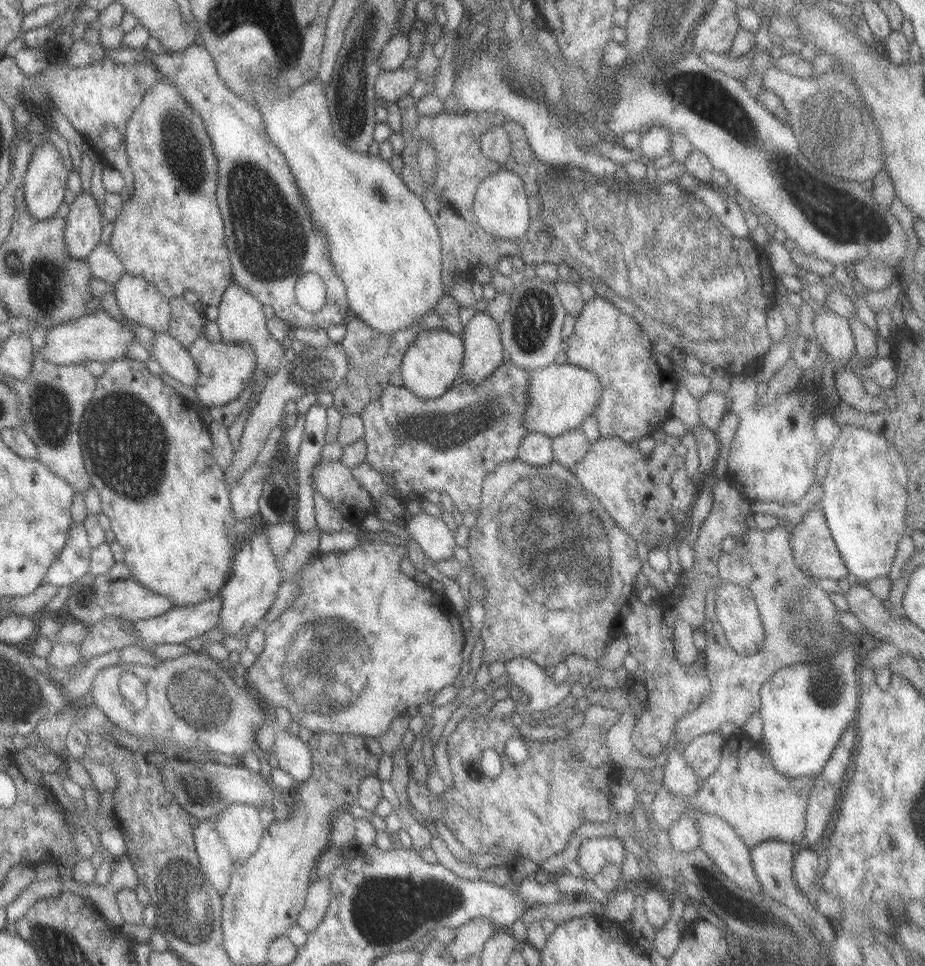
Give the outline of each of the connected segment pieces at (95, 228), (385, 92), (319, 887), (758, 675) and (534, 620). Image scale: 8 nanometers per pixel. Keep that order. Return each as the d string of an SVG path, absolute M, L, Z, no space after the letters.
M83 191L74 197L68 208L62 230L64 249L69 258L84 260L98 244L104 221L91 194Z
M396 69L382 71L374 82L374 91L377 98L383 98L388 103L395 103L410 92L418 81L414 69Z
M329 876L312 882L307 888L304 904L295 918L294 925L305 933L315 929L323 921L329 903Z
M780 521L768 529L744 530L737 537L731 552L720 552L716 564L719 580L740 584L752 592L763 629L762 645L753 654L740 655L729 648L725 640L717 638L714 613L716 594L713 588L707 589L703 624L706 647L700 655L705 657L704 671L709 693L697 707L675 721L672 728L674 746L679 742L684 746L699 735L717 732L723 722L740 727L750 714L758 710L759 688L775 670L801 662L815 662L831 654L840 642L845 641L836 606L829 595L816 585L814 578L795 564L788 540L789 534Z
M508 461L499 463L487 477L483 479L480 492L480 507L475 514L475 526L469 529L469 539L465 549L469 555L468 565L475 568L479 578L485 586L485 600L483 601L484 617L479 630L481 638L481 660L490 665L493 661L508 661L512 658L523 657L537 666L555 666L563 664L565 658L571 655L584 656L589 660L599 660L602 649L617 634L621 634L622 620L630 607L631 595L634 593L635 576L642 565L637 557L636 543L629 535L622 532L609 518L599 501L578 484L572 472L553 461L543 467L528 466L523 462Z

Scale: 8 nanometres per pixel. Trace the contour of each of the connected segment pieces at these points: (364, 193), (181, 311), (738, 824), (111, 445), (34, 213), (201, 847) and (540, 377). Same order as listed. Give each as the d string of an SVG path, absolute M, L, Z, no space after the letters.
M252 80L248 89L256 102L255 108L260 112L268 141L285 157L295 184L301 190L309 218L327 241L329 262L345 287L351 314L379 334L391 334L412 324L421 327L422 318L434 312L445 294L440 236L421 200L405 188L387 161L379 156L349 150L335 138L325 91L317 80L304 82L280 98L274 98L274 86L257 82L261 80Z
M183 297L170 298L168 303L170 319L167 333L187 349L197 337L201 336L202 326L206 321L203 312L197 312L194 305L189 305Z
M737 736L739 746L733 750L733 754L725 756L729 758L727 770L721 770L721 774L713 772L702 780L688 806L701 814L710 814L726 822L749 849L767 841L792 845L801 843L812 776L785 778L771 768L765 754L757 748L751 748L753 739L745 740L745 737Z
M125 358L111 360L105 365L105 371L96 378L95 391L91 394L91 400L81 415L79 424L79 445L83 455L83 465L89 478L90 487L95 488L100 500L101 511L109 520L109 530L115 536L115 542L123 549L123 564L128 568L135 582L138 582L145 590L164 596L175 606L191 606L204 600L219 596L220 587L226 581L232 558L237 550L238 539L229 540L225 529L234 525L232 506L228 497L228 486L223 482L222 470L216 465L210 454L211 440L208 428L204 425L195 411L192 398L181 392L174 384L166 379L151 374L143 362L126 360Z
M49 139L34 147L20 186L25 209L33 220L47 220L54 216L65 196L67 175L61 155Z
M211 819L199 820L197 826L192 827L192 839L206 886L221 895L229 885L233 864L213 827Z
M553 362L527 373L527 408L523 412L525 434L539 433L553 440L579 429L587 414L592 414L601 392L599 381L592 372L567 362Z

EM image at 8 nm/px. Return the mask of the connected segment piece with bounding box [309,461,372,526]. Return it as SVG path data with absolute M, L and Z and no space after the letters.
M320 461L313 465L310 484L349 524L358 526L367 515L372 514L372 498L352 478L350 470L339 461Z

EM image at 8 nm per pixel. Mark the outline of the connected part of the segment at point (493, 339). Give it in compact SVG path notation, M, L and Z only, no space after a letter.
M476 311L467 324L462 327L462 361L456 381L477 386L481 384L502 362L505 354L499 340L499 324L484 311Z

